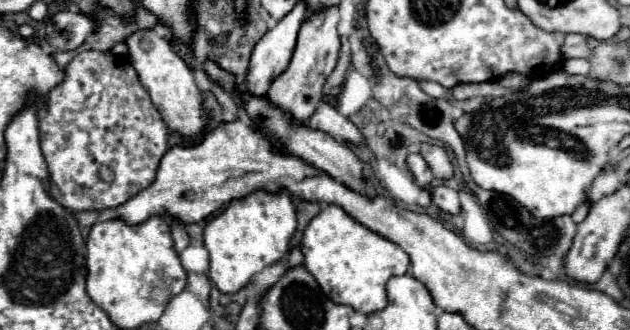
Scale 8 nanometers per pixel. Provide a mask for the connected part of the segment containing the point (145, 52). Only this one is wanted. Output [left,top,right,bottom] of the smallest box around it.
[125,30,207,138]

